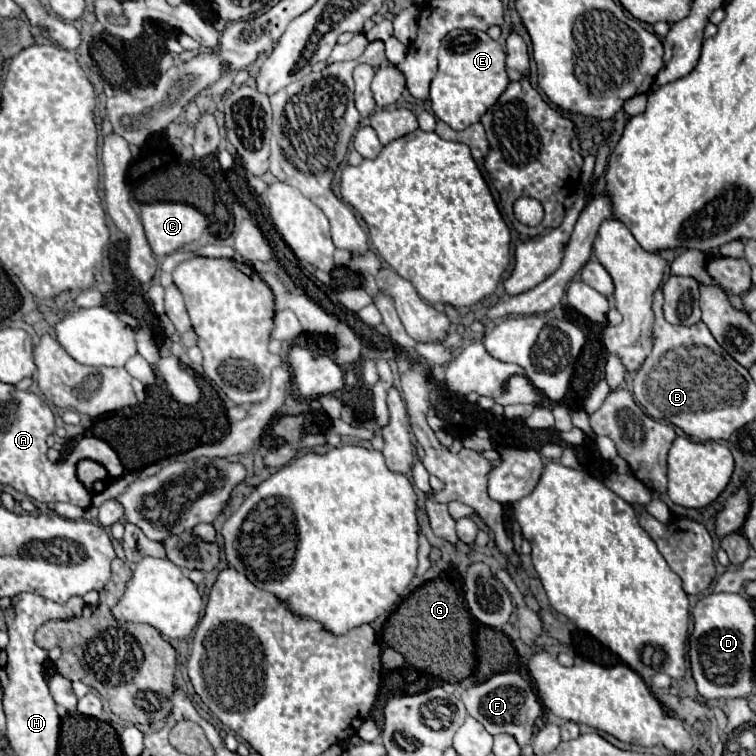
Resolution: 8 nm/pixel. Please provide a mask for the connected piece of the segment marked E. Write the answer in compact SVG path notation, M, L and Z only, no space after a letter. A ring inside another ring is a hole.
M454 29L450 31L438 53L438 73L430 83L432 109L438 119L448 123L454 131L464 131L468 125L480 121L480 117L498 101L508 87L506 51L478 29Z

